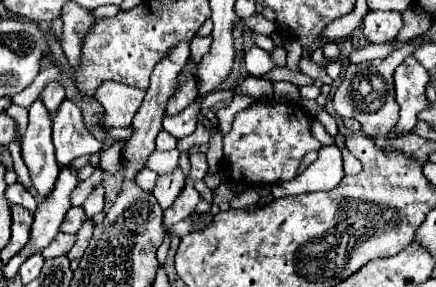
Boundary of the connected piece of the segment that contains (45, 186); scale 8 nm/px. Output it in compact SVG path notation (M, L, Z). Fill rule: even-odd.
M39 99L29 107L29 125L21 137L21 153L39 201L47 199L55 187L59 163L51 143L51 117Z

